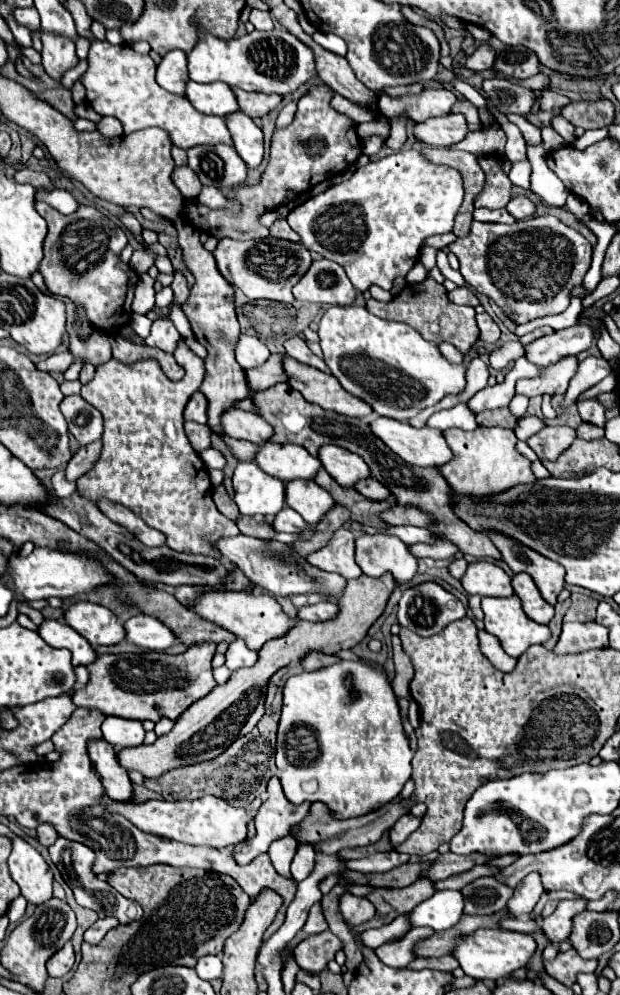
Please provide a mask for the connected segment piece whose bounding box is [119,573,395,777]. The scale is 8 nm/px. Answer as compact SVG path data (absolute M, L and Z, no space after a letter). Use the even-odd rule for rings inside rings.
M385 573L383 577L357 577L347 581L343 595L337 599L337 615L329 621L299 621L285 637L267 641L259 651L259 661L253 667L243 667L231 673L225 685L217 685L209 695L201 701L193 703L177 721L175 727L159 737L153 745L127 747L119 753L119 761L127 771L139 771L143 777L159 777L171 769L209 761L221 755L235 739L247 735L257 721L265 713L265 695L269 679L291 663L299 663L311 651L319 651L325 655L335 655L341 649L355 647L365 635L367 629L375 623L375 619L383 613L385 603L395 589L393 577Z

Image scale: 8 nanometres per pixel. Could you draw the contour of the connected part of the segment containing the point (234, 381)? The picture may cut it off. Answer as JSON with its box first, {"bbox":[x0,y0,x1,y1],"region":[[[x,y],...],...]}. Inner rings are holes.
{"bbox":[173,221,249,437],"region":[[[175,221],[173,225],[177,229],[177,241],[183,251],[183,263],[195,277],[195,283],[191,287],[191,297],[183,305],[183,313],[187,315],[191,323],[195,339],[207,349],[207,357],[205,357],[207,373],[201,383],[201,393],[207,397],[207,403],[209,403],[207,425],[219,437],[223,437],[225,431],[221,425],[221,415],[233,409],[237,401],[243,401],[249,397],[249,387],[245,385],[245,371],[237,365],[233,355],[233,345],[237,343],[237,337],[239,337],[239,321],[235,315],[235,301],[233,301],[235,289],[217,271],[213,255],[205,251],[203,245],[199,243],[199,233],[193,227],[185,225],[183,221]]]}

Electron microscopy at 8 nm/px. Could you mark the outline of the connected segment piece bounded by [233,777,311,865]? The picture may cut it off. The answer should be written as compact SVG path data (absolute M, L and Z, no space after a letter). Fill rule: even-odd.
M271 777L267 785L267 799L263 801L257 817L255 817L255 837L247 839L241 845L235 845L233 859L239 865L251 863L257 855L267 853L269 845L277 839L283 839L291 833L291 827L301 823L305 819L305 813L309 813L311 803L293 805L281 789L281 783L277 777Z

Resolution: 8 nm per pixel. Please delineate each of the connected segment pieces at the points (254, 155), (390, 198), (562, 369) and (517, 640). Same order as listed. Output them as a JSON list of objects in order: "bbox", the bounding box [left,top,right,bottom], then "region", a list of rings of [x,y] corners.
[{"bbox":[225,111,263,167],"region":[[[241,111],[229,113],[225,117],[225,123],[233,137],[233,147],[239,153],[239,157],[247,163],[247,167],[257,167],[263,159],[263,133],[253,123],[251,117],[247,117]]]},{"bbox":[287,149,463,293],"region":[[[409,149],[383,157],[365,167],[357,167],[351,179],[333,185],[325,193],[319,193],[317,197],[311,197],[303,205],[291,209],[287,221],[291,229],[299,233],[301,243],[309,251],[339,263],[357,291],[363,293],[371,285],[389,291],[393,281],[397,277],[405,277],[419,261],[419,251],[427,237],[449,233],[453,229],[453,217],[457,215],[463,198],[463,180],[455,169],[433,165],[425,161],[419,151]]]},{"bbox":[517,357,577,397],"region":[[[565,357],[565,361],[559,361],[557,365],[551,365],[549,369],[543,369],[539,377],[535,379],[519,379],[517,381],[517,393],[527,395],[527,397],[537,397],[537,395],[557,395],[565,393],[567,385],[577,371],[577,359],[575,357]]]},{"bbox":[481,595,551,657],"region":[[[515,595],[505,599],[483,597],[481,609],[485,613],[485,631],[495,635],[503,651],[511,657],[519,657],[529,645],[545,643],[551,637],[547,625],[539,625],[525,617]]]}]

